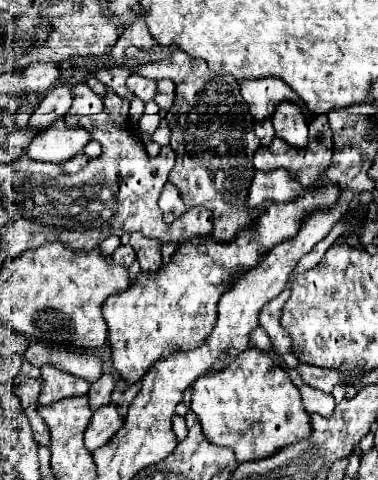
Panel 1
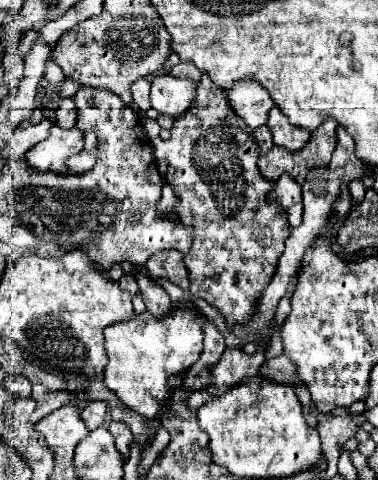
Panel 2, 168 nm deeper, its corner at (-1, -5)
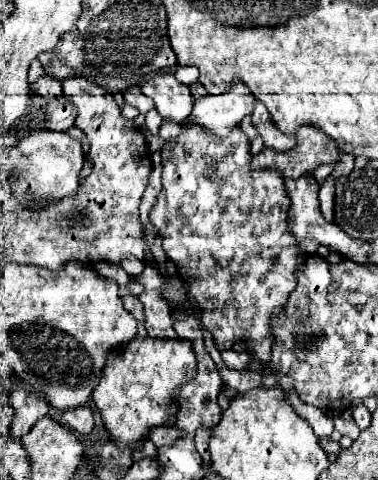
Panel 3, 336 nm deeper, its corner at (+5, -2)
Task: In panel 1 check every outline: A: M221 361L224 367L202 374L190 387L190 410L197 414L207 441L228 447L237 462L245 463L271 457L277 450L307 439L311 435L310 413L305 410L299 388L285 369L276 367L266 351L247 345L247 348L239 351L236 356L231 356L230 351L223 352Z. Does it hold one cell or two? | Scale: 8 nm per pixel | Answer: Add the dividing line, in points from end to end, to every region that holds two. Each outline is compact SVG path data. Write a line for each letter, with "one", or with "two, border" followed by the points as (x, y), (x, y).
A: one

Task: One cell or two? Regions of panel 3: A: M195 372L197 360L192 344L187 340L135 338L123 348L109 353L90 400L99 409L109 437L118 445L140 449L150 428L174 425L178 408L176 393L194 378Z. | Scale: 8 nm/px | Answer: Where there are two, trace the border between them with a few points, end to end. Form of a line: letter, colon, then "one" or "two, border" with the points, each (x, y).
A: one

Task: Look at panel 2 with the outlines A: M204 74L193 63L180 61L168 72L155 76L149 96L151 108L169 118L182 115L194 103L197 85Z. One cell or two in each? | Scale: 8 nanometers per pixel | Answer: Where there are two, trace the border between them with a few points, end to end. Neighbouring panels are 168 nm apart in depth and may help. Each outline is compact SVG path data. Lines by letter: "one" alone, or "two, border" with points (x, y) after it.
A: two, border (167, 72), (173, 76), (191, 78), (197, 84)

